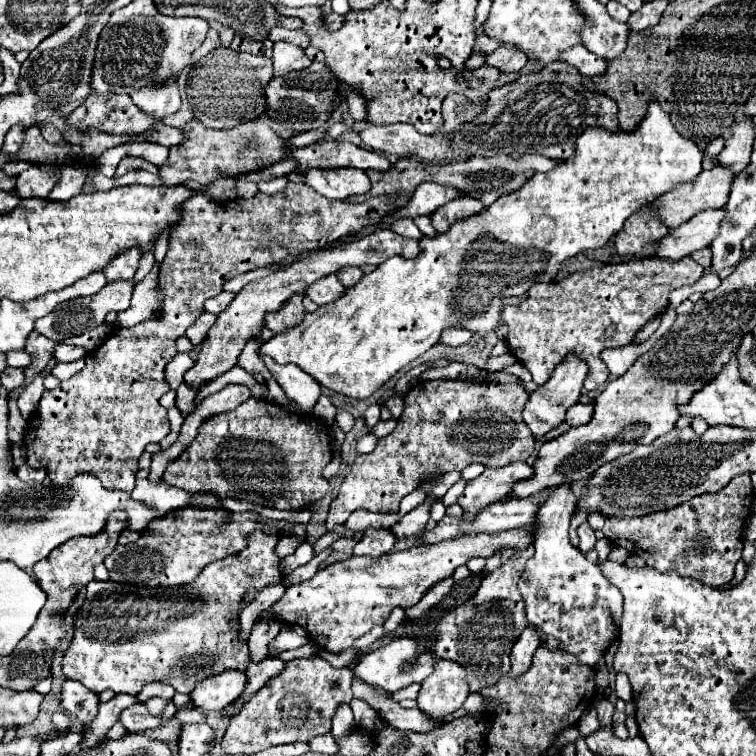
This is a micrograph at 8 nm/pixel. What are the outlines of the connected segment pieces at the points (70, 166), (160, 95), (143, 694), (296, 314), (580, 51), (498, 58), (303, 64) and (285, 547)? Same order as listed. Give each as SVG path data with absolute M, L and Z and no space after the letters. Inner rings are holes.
M69 161L62 165L60 170L60 179L46 198L51 201L67 201L82 193L86 179L82 167L78 163Z
M164 83L156 89L144 89L134 91L132 101L154 119L154 123L160 123L166 115L172 115L180 109L180 93L176 83Z
M152 682L145 685L140 693L136 695L139 703L142 703L152 697L160 697L165 700L171 700L176 691L170 685L163 682Z
M296 293L278 311L268 313L266 315L266 327L270 331L274 331L274 333L280 333L280 331L284 331L284 329L300 323L302 317L304 317L304 313L306 313L304 307L302 307L302 297L304 297L302 293Z
M574 45L566 51L562 51L562 61L576 67L582 75L594 77L594 75L602 75L606 71L606 61L600 59L598 55L592 55L584 45Z
M506 43L500 45L494 53L490 53L486 57L488 65L494 65L504 73L512 73L512 71L518 73L526 65L526 61L528 61L528 57L522 49L518 49L516 45L506 45Z
M282 43L274 45L272 61L274 61L274 75L286 75L288 71L294 69L306 69L312 63L302 47L294 47L294 45L282 47Z
M282 535L280 541L278 541L278 545L276 545L276 555L282 559L282 557L294 553L296 547L298 547L298 541L296 541L294 537L290 537L290 535Z

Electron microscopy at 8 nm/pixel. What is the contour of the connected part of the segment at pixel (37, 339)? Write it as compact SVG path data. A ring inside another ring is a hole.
M32 331L32 333L28 335L28 339L26 339L26 347L24 347L24 351L30 353L30 355L34 355L34 357L40 361L40 365L30 365L30 367L26 367L26 369L24 369L26 373L30 373L34 367L44 369L46 363L50 361L50 357L52 357L54 341L48 339L48 337L44 337L44 335L40 335L38 331Z

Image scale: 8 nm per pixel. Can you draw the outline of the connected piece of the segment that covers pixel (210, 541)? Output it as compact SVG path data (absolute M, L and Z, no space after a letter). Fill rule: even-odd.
M184 507L154 519L152 527L146 527L138 541L126 545L118 543L116 549L104 559L104 565L110 579L116 583L136 587L180 587L192 583L208 563L242 553L248 547L250 533L258 529L280 535L276 527L258 521L258 511L234 513L222 507Z

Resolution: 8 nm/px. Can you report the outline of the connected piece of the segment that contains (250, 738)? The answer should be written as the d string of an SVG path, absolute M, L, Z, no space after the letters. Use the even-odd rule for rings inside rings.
M322 657L288 661L282 673L272 677L248 703L244 703L242 711L230 719L222 739L224 753L254 755L274 745L310 741L316 735L328 733L336 707L352 699L350 685L350 667L336 669Z

